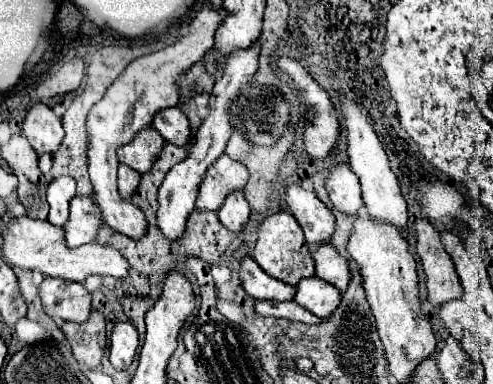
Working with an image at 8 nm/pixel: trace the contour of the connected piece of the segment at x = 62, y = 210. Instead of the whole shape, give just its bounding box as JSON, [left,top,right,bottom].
[47,176,75,226]

